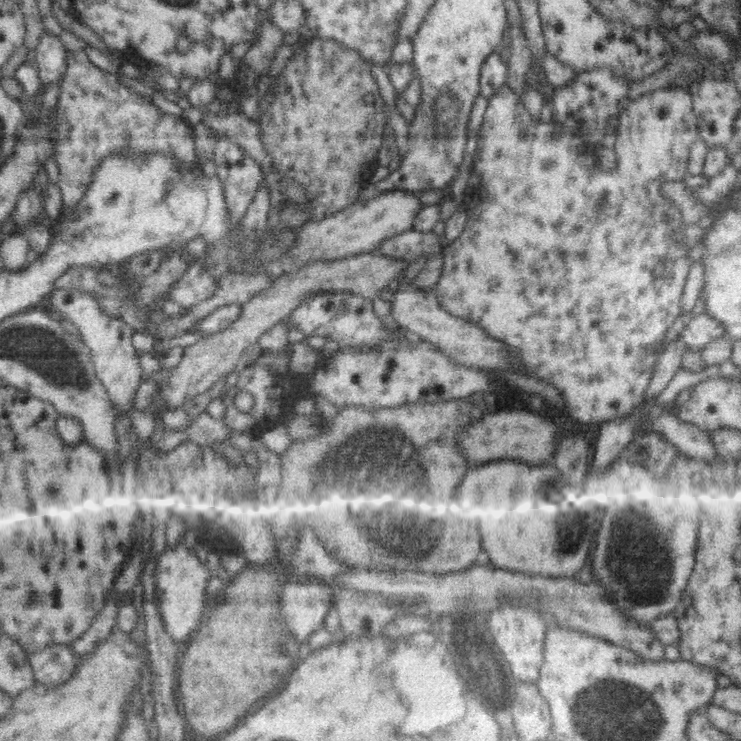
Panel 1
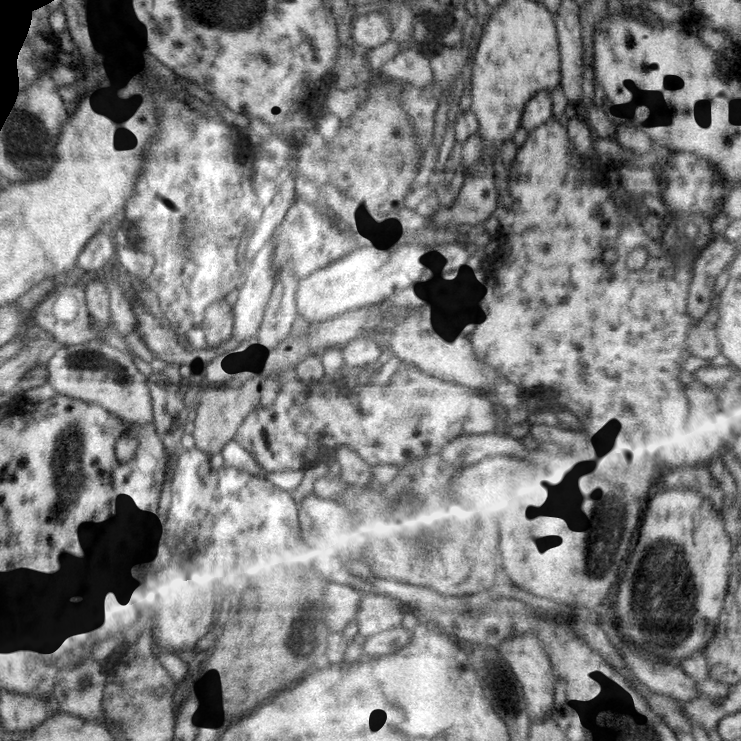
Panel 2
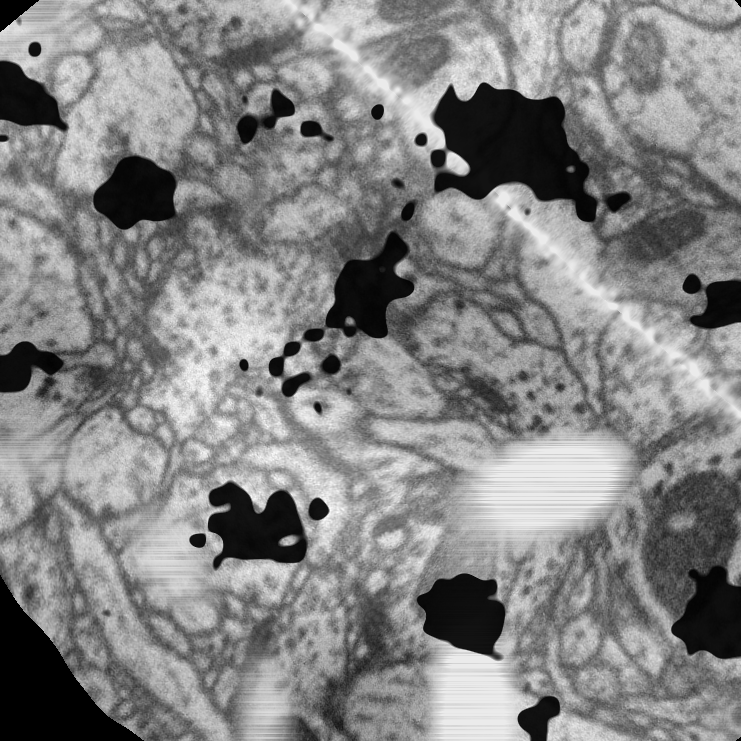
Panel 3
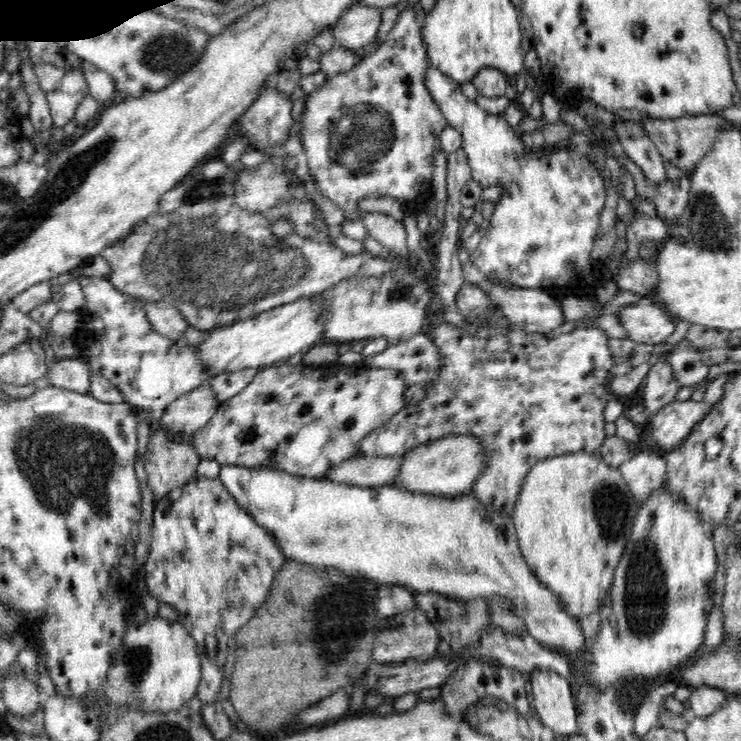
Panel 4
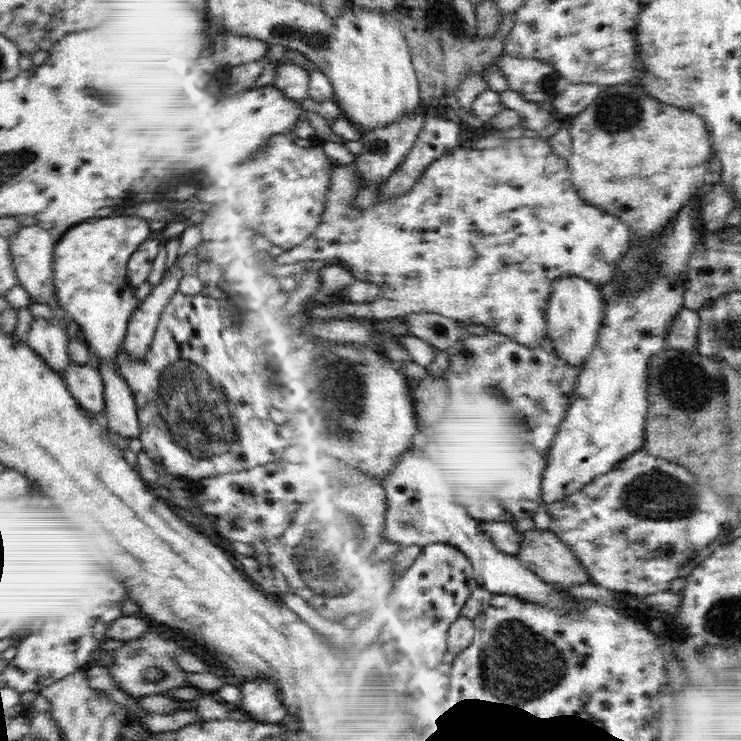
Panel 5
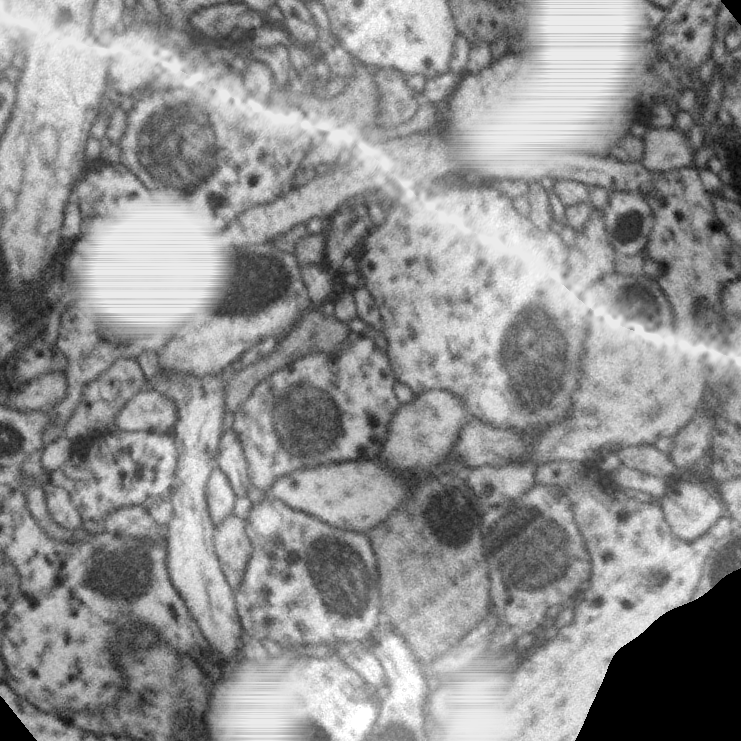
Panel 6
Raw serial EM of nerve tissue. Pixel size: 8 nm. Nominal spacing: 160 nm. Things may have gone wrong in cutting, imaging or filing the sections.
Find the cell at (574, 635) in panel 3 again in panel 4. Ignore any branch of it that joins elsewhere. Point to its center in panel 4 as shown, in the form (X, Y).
(72, 374)

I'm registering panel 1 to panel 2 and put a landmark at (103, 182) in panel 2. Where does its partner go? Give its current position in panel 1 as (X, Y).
(49, 170)

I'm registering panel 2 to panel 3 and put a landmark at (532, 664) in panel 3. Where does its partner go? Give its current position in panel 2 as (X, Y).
(109, 279)

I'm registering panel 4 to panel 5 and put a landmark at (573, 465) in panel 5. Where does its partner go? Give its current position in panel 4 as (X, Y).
(253, 502)

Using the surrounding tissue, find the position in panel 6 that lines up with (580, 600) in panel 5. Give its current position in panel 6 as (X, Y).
(207, 576)

